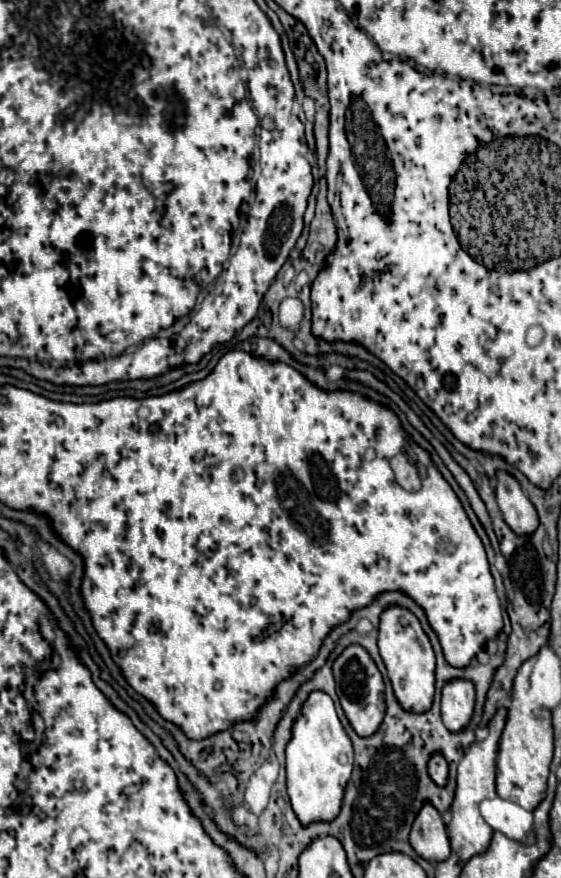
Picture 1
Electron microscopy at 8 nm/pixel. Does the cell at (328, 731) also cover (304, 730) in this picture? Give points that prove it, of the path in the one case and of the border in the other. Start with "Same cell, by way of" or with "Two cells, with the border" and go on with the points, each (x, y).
Same cell, by way of (316, 729)

